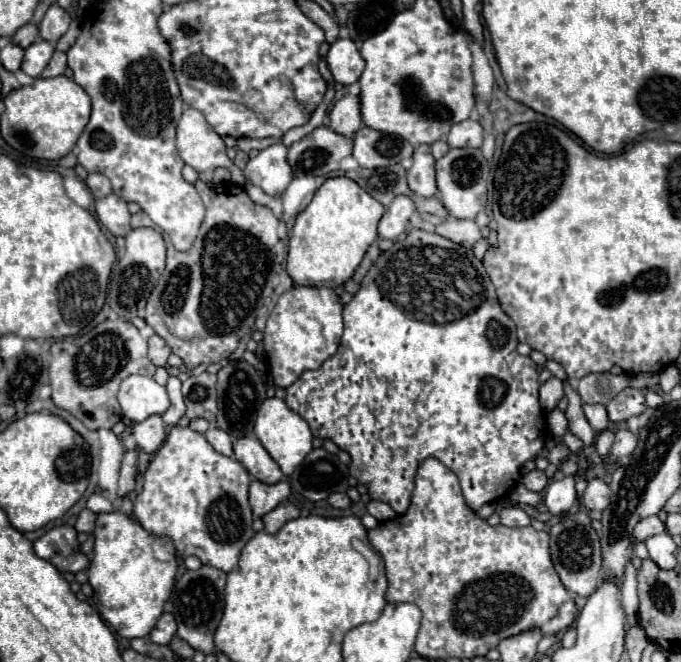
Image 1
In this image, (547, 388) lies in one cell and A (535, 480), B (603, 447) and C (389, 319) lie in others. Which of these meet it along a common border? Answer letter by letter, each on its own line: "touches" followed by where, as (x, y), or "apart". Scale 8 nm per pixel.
A: apart
B: apart
C: touches (539, 401)

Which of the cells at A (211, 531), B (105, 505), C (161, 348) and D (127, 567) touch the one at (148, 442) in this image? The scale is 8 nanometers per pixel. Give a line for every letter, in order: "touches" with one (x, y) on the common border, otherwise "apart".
A: touches (162, 442)
B: apart
C: apart
D: apart

